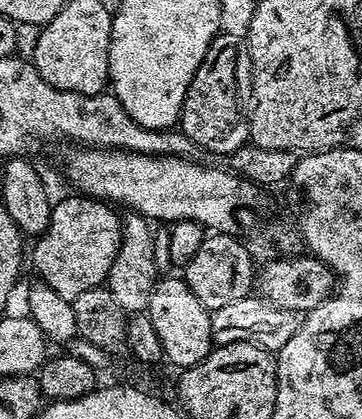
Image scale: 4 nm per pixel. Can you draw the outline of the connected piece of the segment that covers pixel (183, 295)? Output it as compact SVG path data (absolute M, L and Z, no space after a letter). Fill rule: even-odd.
M161 276L150 295L146 312L150 323L154 323L154 331L158 331L158 340L162 343L164 361L167 364L180 365L181 370L189 369L212 352L212 314L205 305L198 303L198 295L190 291L183 276Z

